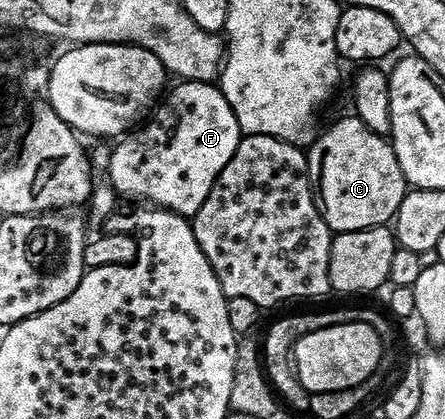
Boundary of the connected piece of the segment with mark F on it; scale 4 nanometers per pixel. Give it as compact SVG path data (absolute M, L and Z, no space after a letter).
M179 80L174 84L176 86L172 85L166 91L165 97L151 111L146 121L122 135L110 147L105 174L120 199L139 198L135 200L143 204L162 206L165 210L191 220L201 204L205 204L205 196L209 196L209 188L213 188L221 168L225 168L225 164L233 160L241 131L237 116L233 116L233 108L229 108L229 100L225 100L218 85L186 80Z

